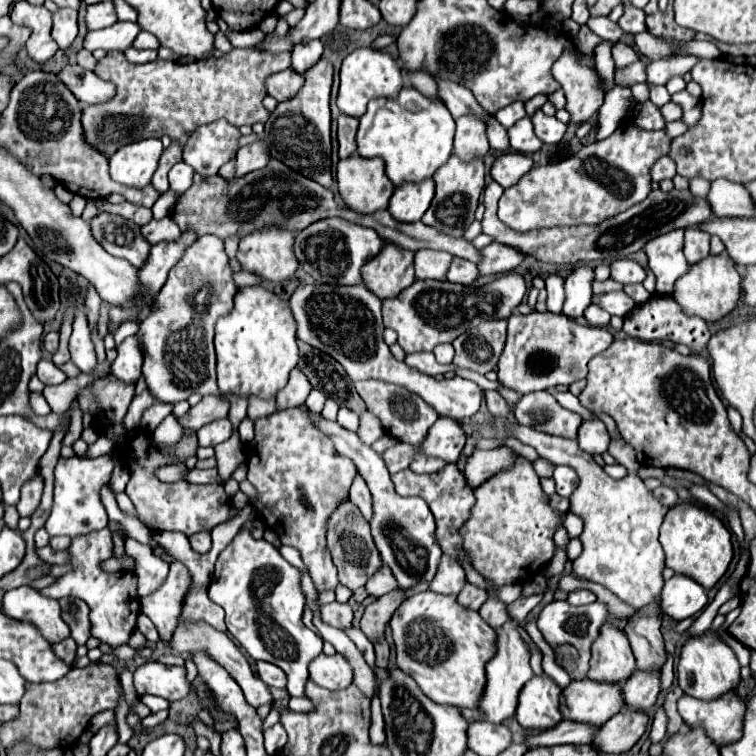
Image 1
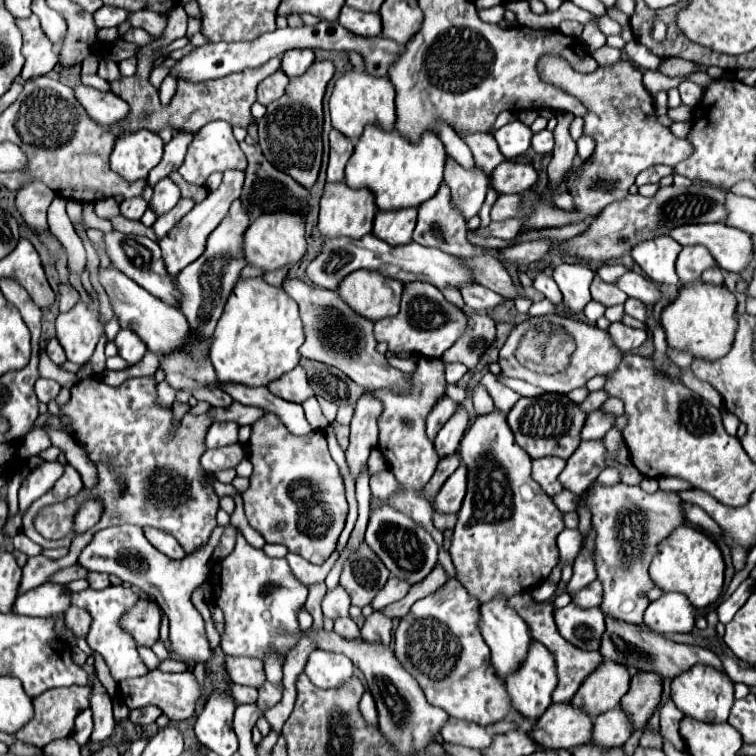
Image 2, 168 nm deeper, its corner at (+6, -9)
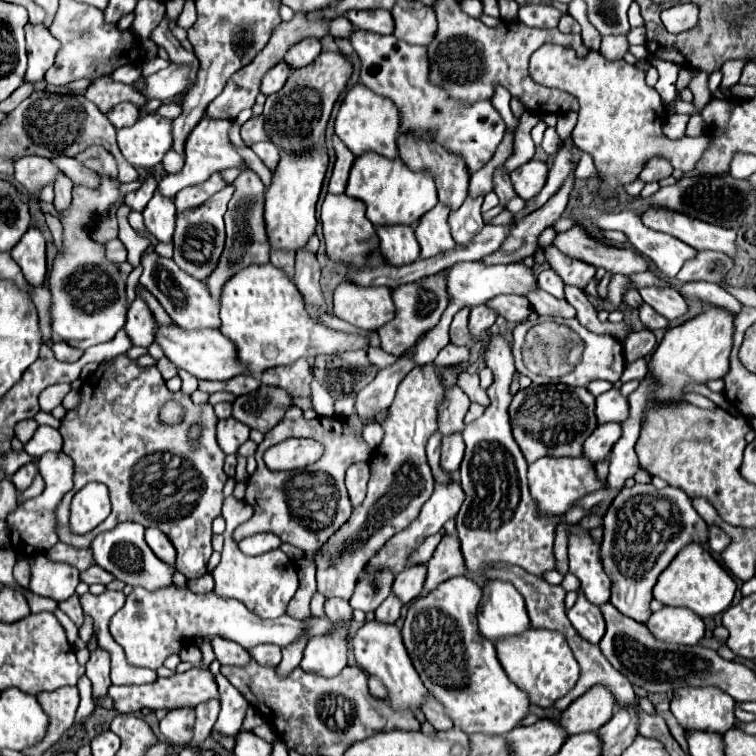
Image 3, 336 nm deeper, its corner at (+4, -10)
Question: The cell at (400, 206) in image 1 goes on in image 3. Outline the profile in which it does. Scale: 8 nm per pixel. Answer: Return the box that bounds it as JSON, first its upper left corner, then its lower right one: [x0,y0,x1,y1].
[376,224,420,266]

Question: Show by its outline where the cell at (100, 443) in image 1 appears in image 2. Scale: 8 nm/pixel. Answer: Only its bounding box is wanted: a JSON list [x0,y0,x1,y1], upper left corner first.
[20,461,64,513]

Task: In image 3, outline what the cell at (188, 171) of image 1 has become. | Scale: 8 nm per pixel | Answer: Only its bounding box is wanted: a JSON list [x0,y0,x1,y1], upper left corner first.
[142,190,176,242]

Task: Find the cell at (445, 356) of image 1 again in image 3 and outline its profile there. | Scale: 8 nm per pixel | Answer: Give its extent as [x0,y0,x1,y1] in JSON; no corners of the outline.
[316,364,444,600]

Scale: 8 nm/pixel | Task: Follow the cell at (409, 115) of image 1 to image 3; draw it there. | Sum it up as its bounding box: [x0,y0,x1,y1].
[346,152,436,226]

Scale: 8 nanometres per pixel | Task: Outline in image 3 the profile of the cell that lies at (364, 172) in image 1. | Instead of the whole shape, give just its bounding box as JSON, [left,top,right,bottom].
[320,194,378,264]

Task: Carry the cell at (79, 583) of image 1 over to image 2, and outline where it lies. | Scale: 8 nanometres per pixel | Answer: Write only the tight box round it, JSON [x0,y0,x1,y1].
[72,587,148,683]

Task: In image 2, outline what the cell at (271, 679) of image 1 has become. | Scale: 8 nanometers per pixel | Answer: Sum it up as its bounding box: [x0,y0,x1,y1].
[224,655,266,689]

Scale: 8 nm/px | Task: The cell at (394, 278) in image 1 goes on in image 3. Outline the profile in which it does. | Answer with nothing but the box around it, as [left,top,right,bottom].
[334,280,394,330]

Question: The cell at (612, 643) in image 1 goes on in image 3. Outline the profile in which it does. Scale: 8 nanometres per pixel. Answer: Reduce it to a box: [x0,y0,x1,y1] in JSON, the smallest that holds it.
[560,684,616,734]

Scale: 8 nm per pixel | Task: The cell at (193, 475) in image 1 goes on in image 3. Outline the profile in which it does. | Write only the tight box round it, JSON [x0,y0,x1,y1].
[238,534,282,556]

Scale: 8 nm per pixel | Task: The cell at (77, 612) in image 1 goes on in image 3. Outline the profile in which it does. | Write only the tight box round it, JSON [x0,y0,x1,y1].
[58,594,84,628]

